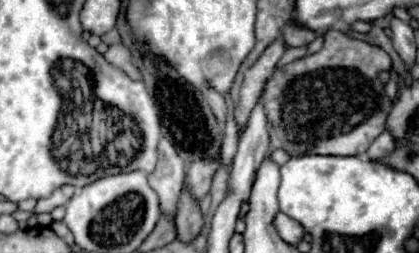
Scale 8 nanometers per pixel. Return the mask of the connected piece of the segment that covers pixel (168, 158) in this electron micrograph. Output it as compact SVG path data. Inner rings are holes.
M163 138L159 142L157 168L149 174L149 186L159 194L161 210L173 222L179 206L179 196L185 180L185 162L175 154L175 148Z

